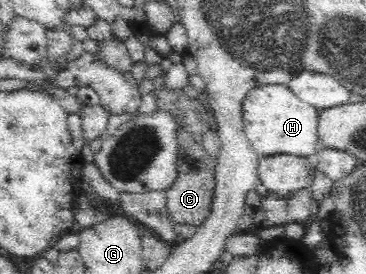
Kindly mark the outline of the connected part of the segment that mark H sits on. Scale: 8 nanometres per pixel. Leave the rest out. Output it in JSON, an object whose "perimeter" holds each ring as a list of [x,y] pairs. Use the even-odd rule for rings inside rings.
{"perimeter":[[[264,84],[250,89],[242,104],[242,122],[250,146],[259,157],[288,154],[309,157],[319,148],[315,124],[318,110],[296,98],[286,85]]]}

